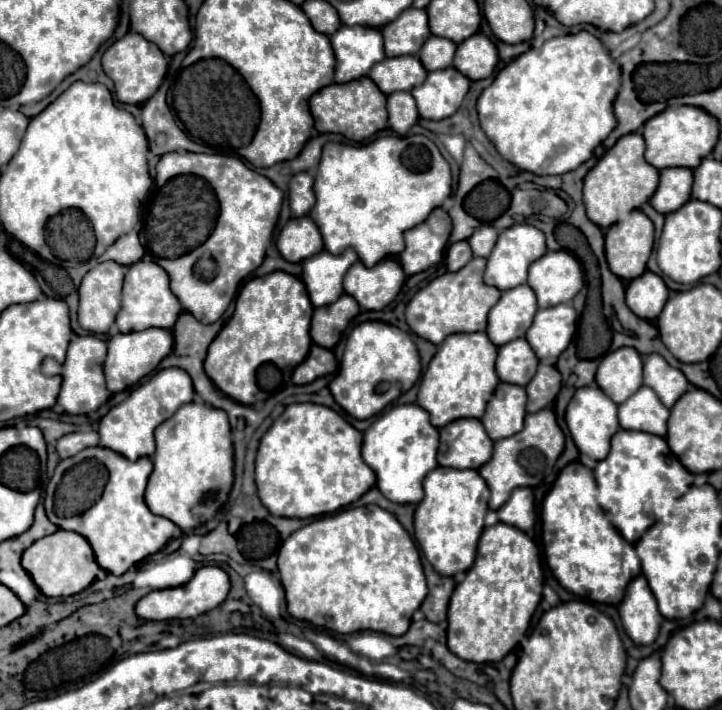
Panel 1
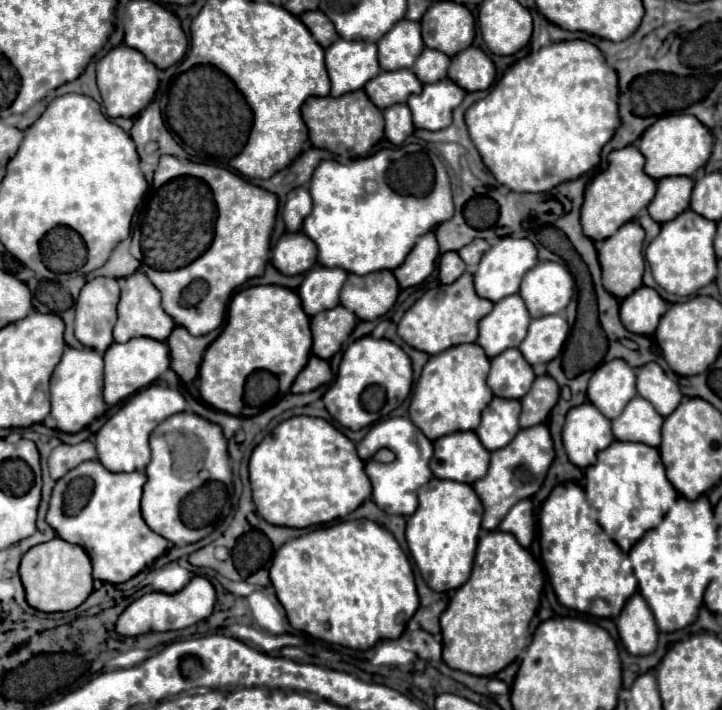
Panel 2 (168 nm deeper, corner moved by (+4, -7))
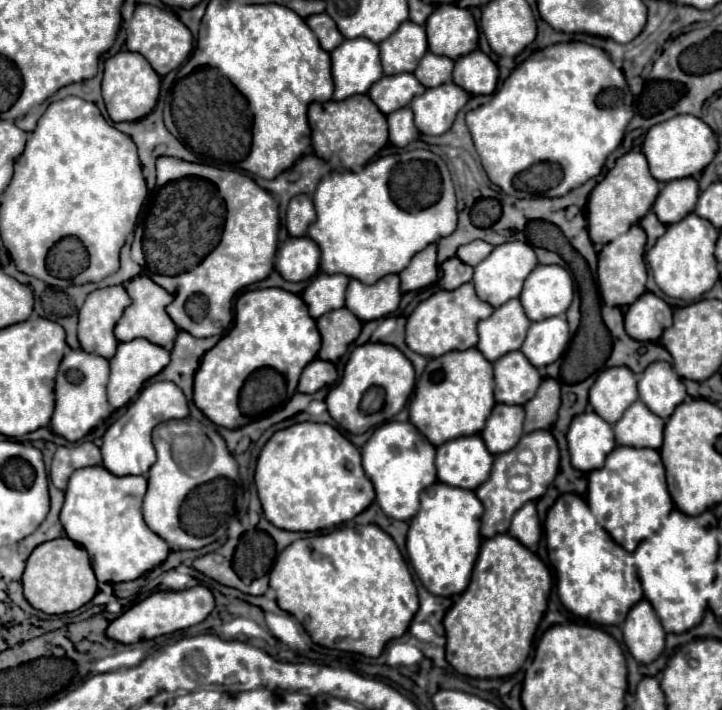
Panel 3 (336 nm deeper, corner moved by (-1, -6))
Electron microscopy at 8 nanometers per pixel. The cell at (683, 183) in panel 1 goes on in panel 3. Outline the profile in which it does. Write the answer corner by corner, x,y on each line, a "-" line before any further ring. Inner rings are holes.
692,177
690,179
676,179
674,183
666,183
654,203
654,213
658,215
658,219
664,225
678,223
688,213
694,211
698,193
700,193
698,183

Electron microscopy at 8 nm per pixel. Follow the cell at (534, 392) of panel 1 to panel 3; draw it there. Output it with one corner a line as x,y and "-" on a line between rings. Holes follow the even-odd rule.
544,379
538,387
538,395
524,405
526,419
524,419
524,433
532,433
538,429
550,429
556,421
560,407
560,383
556,379

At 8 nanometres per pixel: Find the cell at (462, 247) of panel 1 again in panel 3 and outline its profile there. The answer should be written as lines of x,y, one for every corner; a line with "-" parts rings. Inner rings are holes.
458,257
442,263
442,287
446,291
454,291
468,281
472,281
472,267
470,265
462,263

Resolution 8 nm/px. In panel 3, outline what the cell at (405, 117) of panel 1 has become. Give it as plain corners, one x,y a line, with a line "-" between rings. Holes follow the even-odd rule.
410,107
387,115
387,123
389,142
396,147
406,147
418,137
418,129
414,127
414,115

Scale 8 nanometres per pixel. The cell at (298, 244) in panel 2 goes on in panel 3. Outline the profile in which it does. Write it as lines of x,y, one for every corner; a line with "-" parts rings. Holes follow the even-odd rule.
288,237
278,249
276,271
286,281
308,281
318,273
318,263
320,251
312,239

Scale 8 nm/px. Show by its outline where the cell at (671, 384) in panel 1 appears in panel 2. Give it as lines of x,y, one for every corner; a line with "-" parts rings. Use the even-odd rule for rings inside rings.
649,362
637,370
637,392
645,396
661,416
669,416
683,398
679,384
671,380
657,362

